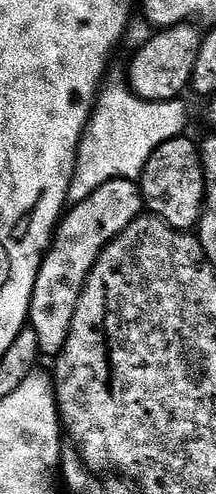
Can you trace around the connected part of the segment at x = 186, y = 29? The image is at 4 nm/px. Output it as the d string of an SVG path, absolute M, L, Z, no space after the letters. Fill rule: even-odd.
M179 24L161 31L159 36L151 37L143 50L137 51L130 62L128 85L139 98L149 102L169 102L177 99L183 89L189 87L192 68L196 64L200 33L194 24Z

